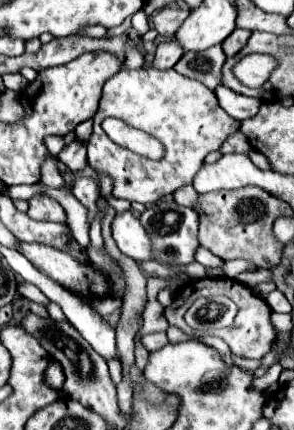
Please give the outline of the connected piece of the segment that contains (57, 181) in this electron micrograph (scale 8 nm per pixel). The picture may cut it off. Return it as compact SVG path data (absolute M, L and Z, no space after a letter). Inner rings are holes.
M50 155L50 157L44 161L40 181L50 188L62 188L65 186L62 175L58 173L58 169L56 169L56 157Z

